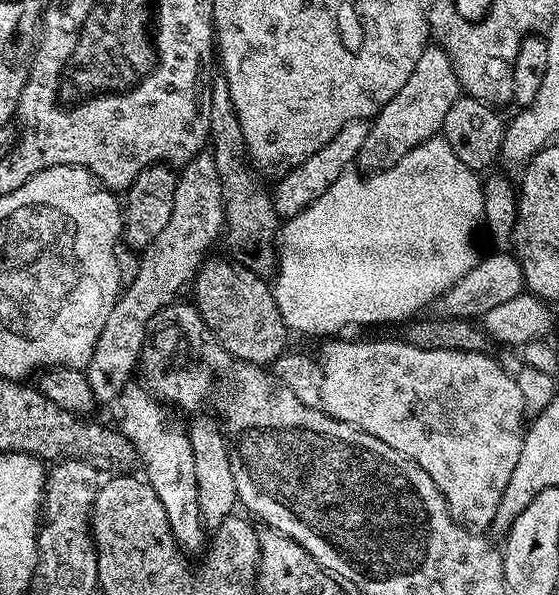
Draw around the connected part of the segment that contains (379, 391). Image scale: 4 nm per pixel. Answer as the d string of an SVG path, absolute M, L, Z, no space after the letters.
M331 338L326 341L323 348L323 357L318 357L318 368L323 373L320 382L320 396L318 407L322 408L328 416L337 418L346 424L352 424L354 428L360 428L365 434L373 434L373 438L381 438L385 446L393 446L405 458L417 462L429 478L441 490L446 498L451 511L451 517L458 520L465 528L472 530L490 529L493 518L497 514L497 506L501 506L501 496L505 494L505 486L509 486L509 478L513 475L513 469L517 466L517 458L521 458L521 446L525 431L525 419L523 414L528 411L525 398L522 397L516 377L507 373L491 354L484 352L462 352L461 350L421 350L417 346L399 340L339 340L343 338Z

